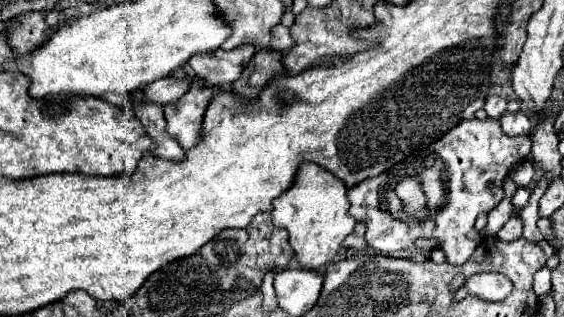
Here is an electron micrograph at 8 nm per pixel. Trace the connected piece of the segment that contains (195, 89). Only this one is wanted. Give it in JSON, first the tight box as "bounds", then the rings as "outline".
{"bounds":[163,77,215,149],"outline":[[[195,77],[189,85],[189,91],[181,99],[163,107],[165,121],[167,121],[167,133],[175,137],[183,149],[189,149],[197,141],[203,113],[213,93],[215,93],[213,89],[203,87],[203,81]]]}

